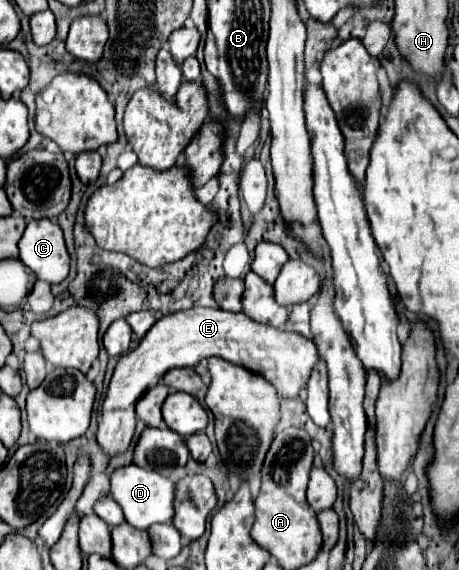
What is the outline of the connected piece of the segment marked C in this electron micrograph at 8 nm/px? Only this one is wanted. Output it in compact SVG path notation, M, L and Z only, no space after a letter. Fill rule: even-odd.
M30 220L20 238L20 260L48 284L60 284L70 272L70 256L62 228L48 220Z

